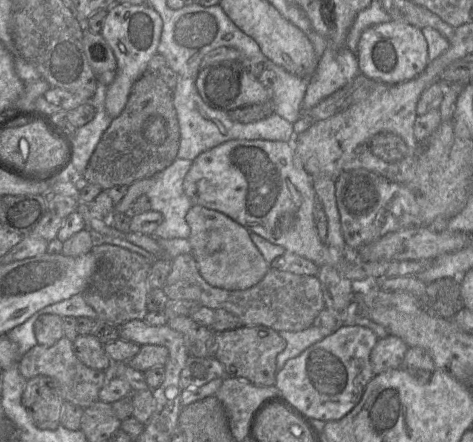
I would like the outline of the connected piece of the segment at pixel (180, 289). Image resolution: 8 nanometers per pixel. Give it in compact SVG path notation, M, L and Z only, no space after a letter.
M191 253L176 256L163 291L170 302L194 300L202 306L225 309L237 316L243 326L265 326L277 332L299 332L313 326L315 318L325 309L325 302L317 276L297 275L270 268L263 279L245 290L226 290L211 286L200 274Z

